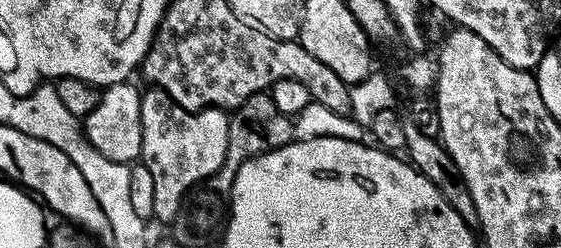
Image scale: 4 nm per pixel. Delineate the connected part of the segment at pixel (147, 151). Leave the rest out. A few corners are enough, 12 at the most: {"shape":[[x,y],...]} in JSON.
{"shape":[[142,95],[154,218],[226,166],[231,115]]}

